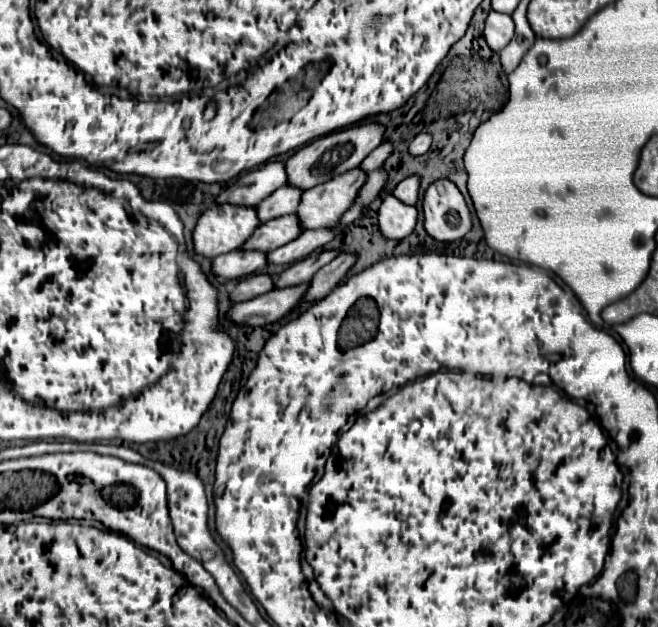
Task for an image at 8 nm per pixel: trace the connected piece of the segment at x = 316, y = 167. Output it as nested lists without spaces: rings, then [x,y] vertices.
[[[356,124],[346,130],[322,136],[310,142],[308,146],[300,148],[296,154],[292,154],[286,160],[286,174],[288,174],[286,184],[300,186],[300,190],[304,192],[310,190],[312,186],[328,182],[328,178],[336,178],[348,170],[354,170],[376,146],[380,146],[382,136],[384,136],[384,126],[380,124]]]

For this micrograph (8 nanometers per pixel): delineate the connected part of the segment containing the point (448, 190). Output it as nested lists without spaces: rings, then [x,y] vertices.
[[[450,180],[428,186],[422,202],[424,230],[436,242],[454,242],[470,232],[472,220],[464,196]]]

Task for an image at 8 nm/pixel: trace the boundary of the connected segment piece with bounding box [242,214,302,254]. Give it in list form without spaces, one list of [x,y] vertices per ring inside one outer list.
[[[296,214],[282,216],[272,222],[266,222],[264,226],[258,226],[254,230],[254,234],[248,238],[248,242],[244,242],[242,250],[260,250],[260,252],[268,254],[268,252],[292,242],[294,238],[298,238],[300,232],[302,230],[300,230]]]

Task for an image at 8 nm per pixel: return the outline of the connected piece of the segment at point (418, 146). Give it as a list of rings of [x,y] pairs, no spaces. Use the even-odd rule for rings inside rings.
[[[418,134],[418,136],[410,142],[408,152],[410,152],[410,156],[422,156],[422,154],[428,152],[430,144],[432,144],[432,136],[430,136],[430,134]]]

